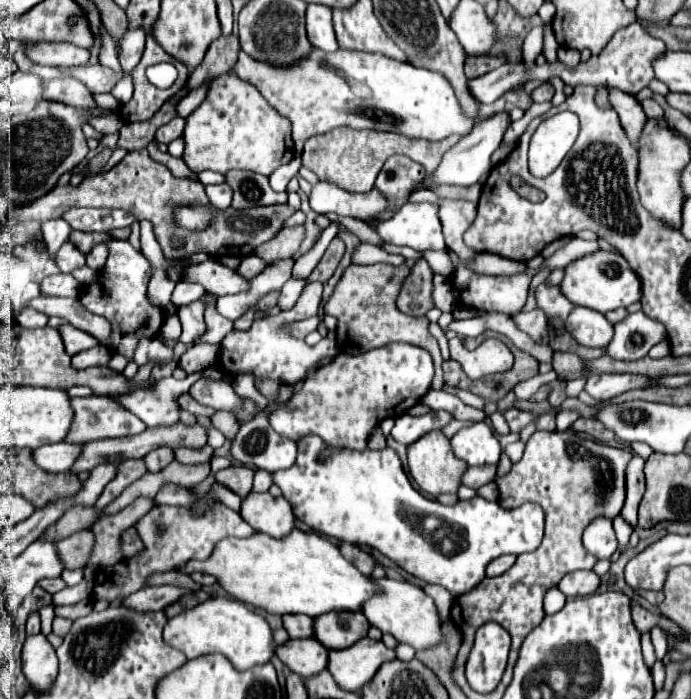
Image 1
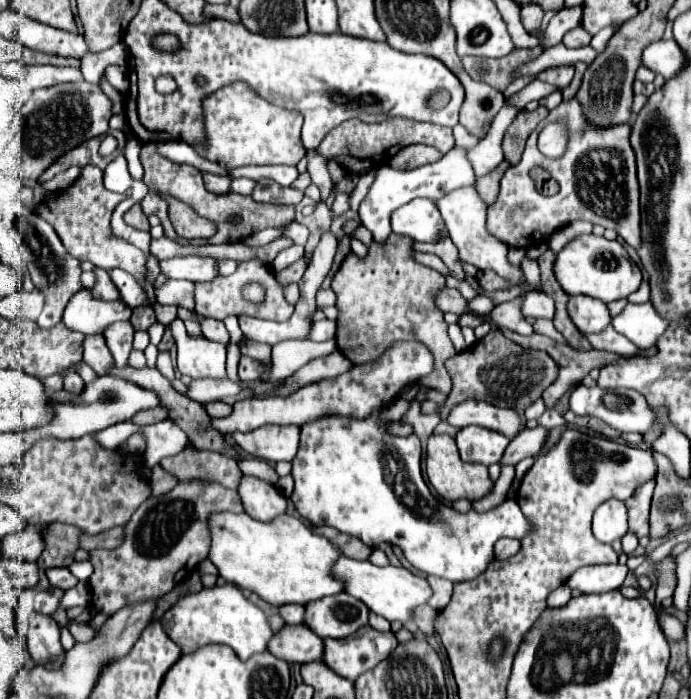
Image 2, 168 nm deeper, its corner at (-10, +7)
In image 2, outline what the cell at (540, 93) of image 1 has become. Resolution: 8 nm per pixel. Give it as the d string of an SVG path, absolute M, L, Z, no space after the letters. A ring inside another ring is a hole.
M551 67L551 71L541 71L539 73L539 81L551 83L551 85L557 85L557 87L563 89L571 83L573 73L575 73L573 67Z

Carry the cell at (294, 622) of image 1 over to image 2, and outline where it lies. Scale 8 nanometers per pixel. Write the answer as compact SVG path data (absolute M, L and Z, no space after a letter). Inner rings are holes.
M287 603L287 605L281 605L279 607L279 615L283 617L285 623L289 625L299 625L303 623L303 613L305 613L305 607L303 605L295 605L295 603Z

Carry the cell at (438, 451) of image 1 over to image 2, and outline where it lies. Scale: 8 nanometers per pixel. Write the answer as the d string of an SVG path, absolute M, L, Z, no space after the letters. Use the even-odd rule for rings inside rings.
M431 435L429 443L427 443L427 477L429 477L431 487L443 499L447 499L451 503L457 499L477 501L477 499L483 499L485 495L489 495L493 489L493 481L487 475L487 467L461 461L455 439L449 435Z

